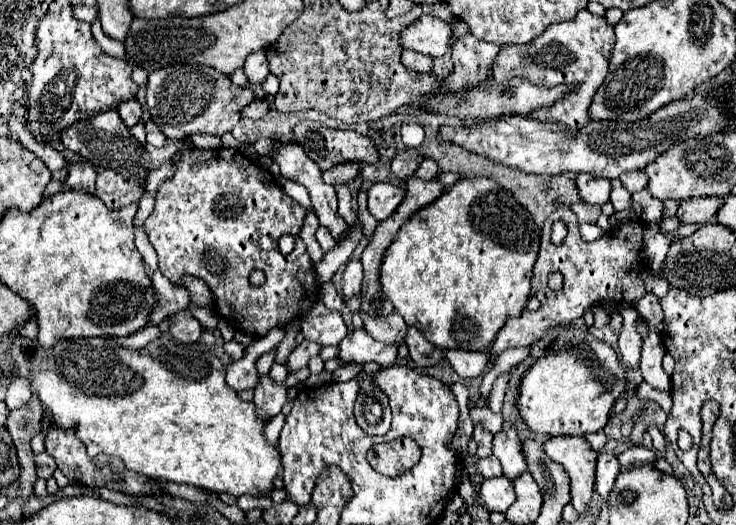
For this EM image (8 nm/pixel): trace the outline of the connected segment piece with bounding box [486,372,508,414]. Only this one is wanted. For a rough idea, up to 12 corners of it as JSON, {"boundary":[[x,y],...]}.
{"boundary":[[508,372],[496,378],[486,408],[500,414]]}

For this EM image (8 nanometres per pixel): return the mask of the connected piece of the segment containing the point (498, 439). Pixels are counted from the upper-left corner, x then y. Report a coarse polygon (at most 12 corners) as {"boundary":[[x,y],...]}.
{"boundary":[[504,424],[494,436],[492,454],[510,480],[526,470],[520,438]]}

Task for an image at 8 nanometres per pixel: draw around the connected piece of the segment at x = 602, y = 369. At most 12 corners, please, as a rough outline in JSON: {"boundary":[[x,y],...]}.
{"boundary":[[566,326],[524,372],[534,434],[604,428],[626,390],[616,352]]}

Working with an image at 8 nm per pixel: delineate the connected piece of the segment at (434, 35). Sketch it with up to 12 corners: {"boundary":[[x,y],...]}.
{"boundary":[[422,14],[402,30],[402,48],[426,56],[448,52],[448,22]]}

